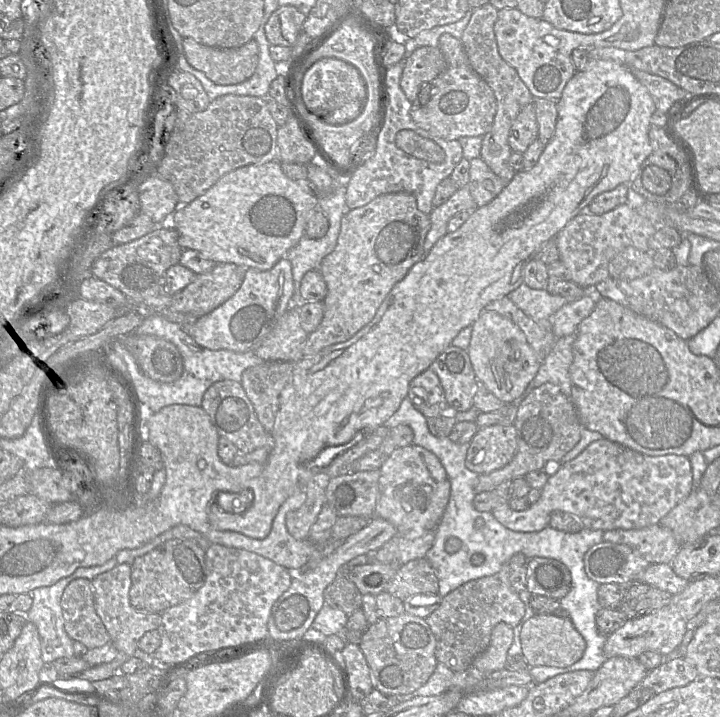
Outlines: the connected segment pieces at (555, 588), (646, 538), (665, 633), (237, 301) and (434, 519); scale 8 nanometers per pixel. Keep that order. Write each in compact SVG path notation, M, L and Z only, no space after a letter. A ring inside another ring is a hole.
M544 557L528 560L526 590L532 595L561 600L570 588L570 572L560 561Z
M660 524L640 529L606 530L603 542L628 545L650 564L670 564L681 548L673 532Z
M666 605L640 618L627 620L623 626L607 636L604 645L605 658L608 659L617 656L638 658L646 651L657 652L666 658L672 652L678 650L687 631L687 627L688 622L681 614L674 607Z
M281 258L270 270L248 268L241 287L225 303L198 318L192 338L210 350L231 350L244 353L254 350L268 336L291 306L294 280L291 262Z
M411 444L396 448L380 468L379 497L375 516L385 519L397 529L397 535L414 539L436 529L450 499L450 481L439 459L422 446Z

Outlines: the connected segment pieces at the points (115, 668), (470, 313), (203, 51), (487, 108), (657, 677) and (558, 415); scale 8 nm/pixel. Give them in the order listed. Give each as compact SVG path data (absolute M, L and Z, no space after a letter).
M118 564L112 570L99 574L91 581L94 592L95 610L109 633L112 644L117 649L116 658L109 663L89 667L73 674L59 674L52 663L44 663L40 671L40 681L48 679L82 679L95 682L108 679L119 673L121 665L134 656L134 652L138 649L138 642L142 636L149 631L158 629L162 619L161 613L141 612L136 610L130 603L131 574L131 565Z
M595 59L595 60L589 60L587 62L587 65L585 66L585 68L582 71L576 72L574 74L574 76L567 82L566 86L563 89L561 98L557 101L557 121L556 121L556 127L555 127L554 135L552 136L552 138L550 139L550 141L547 143L547 145L545 145L544 150L541 153L541 155L540 155L540 157L538 159L538 162L535 164L535 166L533 166L530 170L522 170L522 171L516 172L516 174L512 178L512 180L505 186L505 188L501 191L501 193L496 198L494 198L487 205L485 205L483 207L480 207L480 208L476 208L473 211L471 211L469 218L466 220L466 222L459 229L457 229L454 232L449 232L449 233L445 234L441 239L439 239L436 242L436 244L432 247L432 249L428 253L425 254L425 256L422 258L422 260L420 260L419 262L417 262L409 270L409 272L407 273L407 275L401 281L399 281L398 283L396 283L394 285L394 287L387 294L387 296L383 300L382 304L378 308L378 310L377 310L374 318L366 326L364 326L360 331L358 331L351 339L349 339L349 340L347 340L345 342L342 342L342 343L338 343L338 344L335 344L335 345L331 345L329 347L326 347L323 350L321 350L319 353L317 353L317 354L315 354L315 355L313 355L311 357L305 357L302 360L300 360L300 361L298 361L298 362L295 363L292 380L283 389L283 391L281 392L281 395L280 395L280 407L279 407L279 411L278 411L278 414L276 416L274 428L273 428L272 432L270 433L270 436L272 438L272 450L271 450L271 452L269 454L269 457L268 457L267 462L264 464L264 469L263 469L262 474L260 475L259 478L254 479L254 485L252 487L252 490L251 489L246 490L249 494L247 496L245 496L245 498L244 498L244 493L242 493L241 495L243 495L243 497L237 498L237 502L238 501L241 501L241 503L237 503L230 511L225 512L223 510L223 508L224 507L225 508L228 508L228 506L221 506L220 504L217 504L216 502L211 503L208 506L208 520L209 520L209 523L210 523L211 527L213 529L215 529L215 530L218 530L218 531L233 531L233 532L238 532L240 534L243 534L243 535L245 535L245 536L247 536L249 538L253 538L253 539L264 539L264 538L266 538L269 535L270 531L271 531L273 520L274 520L274 518L275 518L275 516L276 516L276 514L277 514L280 506L291 495L293 495L294 493L297 493L297 492L299 492L301 490L305 490L305 492L306 492L306 486L311 481L314 481L314 480L323 480L323 481L326 481L327 476L325 474L318 474L318 472L314 472L313 470L308 469L306 467L306 463L307 462L313 460L315 457L317 457L320 454L320 452L323 449L325 449L327 447L339 446L339 445L347 444L352 439L354 439L356 436L362 435L364 433L369 433L369 432L375 431L378 427L384 425L384 423L398 410L398 408L400 407L401 402L407 397L407 395L408 395L408 389L409 389L409 385L410 385L411 381L417 375L419 375L420 373L422 373L426 369L430 368L431 364L437 358L437 356L440 353L442 353L447 347L449 347L451 345L452 340L457 336L457 334L462 329L464 329L465 327L471 326L474 323L474 321L480 316L480 314L483 311L485 311L485 307L486 307L487 304L489 304L492 301L495 301L497 299L500 299L502 297L507 296L509 293L511 293L512 291L514 291L515 289L517 289L522 283L524 283L524 281L523 281L523 269L524 269L524 266L532 258L535 257L535 255L539 252L539 250L541 249L541 247L546 242L548 242L549 240L555 239L555 237L557 236L557 234L574 217L576 217L577 215L579 215L582 212L586 212L588 205L591 203L591 201L597 195L599 195L599 194L601 194L603 192L607 192L607 191L613 190L614 188L616 188L620 184L629 184L632 181L633 177L635 176L636 172L638 171L638 169L640 168L640 166L642 165L642 163L651 154L651 145L650 145L650 141L649 141L649 129L651 127L651 118L652 118L653 114L655 113L655 111L656 111L655 103L654 103L654 101L653 101L650 93L648 92L647 88L645 86L643 86L635 78L635 76L632 74L631 70L629 68L627 68L627 67L624 67L624 66L622 66L622 65L620 65L620 64L612 61L612 60Z
M183 38L188 63L219 85L239 84L255 72L259 61L259 46L253 38L235 48L216 48Z
M442 34L438 48L445 58L446 68L430 82L430 87L425 87L425 90L420 92L419 103L413 103L411 109L413 121L419 128L446 141L458 140L461 137L483 137L491 130L496 114L496 99L492 89L470 66L461 40L450 34Z
M672 657L655 669L648 671L639 686L652 690L655 694L683 687L696 680L696 668L684 657Z
M544 383L533 389L519 404L513 426L517 434L517 452L503 468L487 475L478 475L476 494L494 491L501 483L517 477L525 477L532 471L544 470L556 464L580 440L580 427L576 409L570 399L552 383Z

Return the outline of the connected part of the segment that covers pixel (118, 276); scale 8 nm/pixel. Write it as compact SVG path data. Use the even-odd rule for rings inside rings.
M154 229L132 242L112 247L105 251L92 265L94 277L121 291L133 303L143 303L160 294L166 271L179 263L183 249L178 243L179 233L175 230Z

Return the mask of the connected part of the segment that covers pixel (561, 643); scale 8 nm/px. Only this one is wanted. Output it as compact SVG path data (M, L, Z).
M535 614L524 622L520 632L522 655L529 667L565 668L581 659L586 648L583 637L564 615Z

